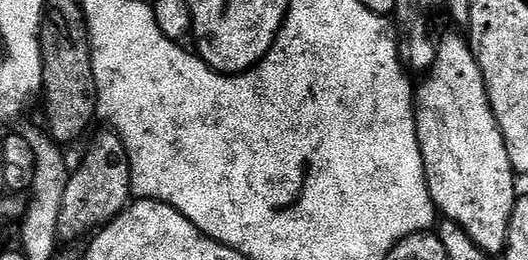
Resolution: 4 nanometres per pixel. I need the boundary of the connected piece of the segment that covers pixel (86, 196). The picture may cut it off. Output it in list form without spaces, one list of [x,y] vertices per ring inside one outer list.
[[[112,131],[99,134],[90,143],[81,166],[70,172],[69,181],[66,183],[65,193],[61,199],[58,238],[62,242],[73,241],[84,233],[92,234],[98,227],[108,225],[114,217],[118,217],[123,212],[126,205],[130,204],[132,192],[129,156],[120,135]]]

